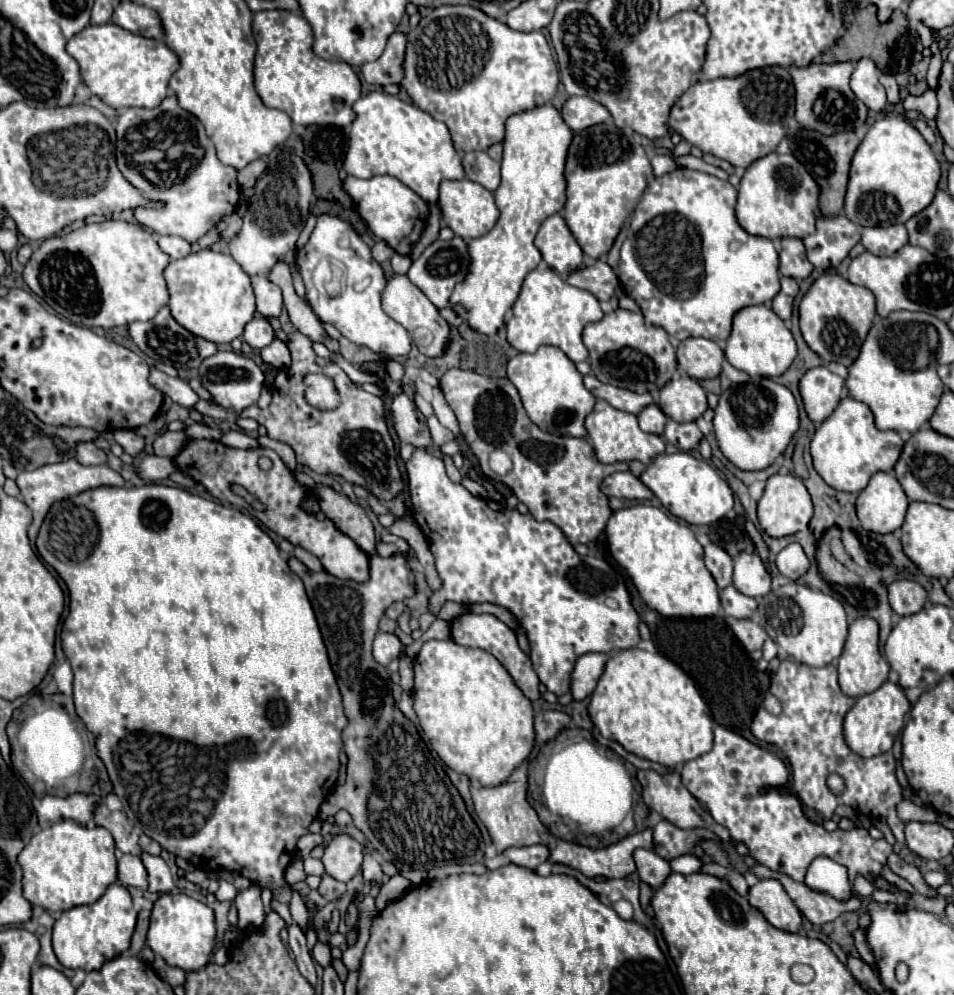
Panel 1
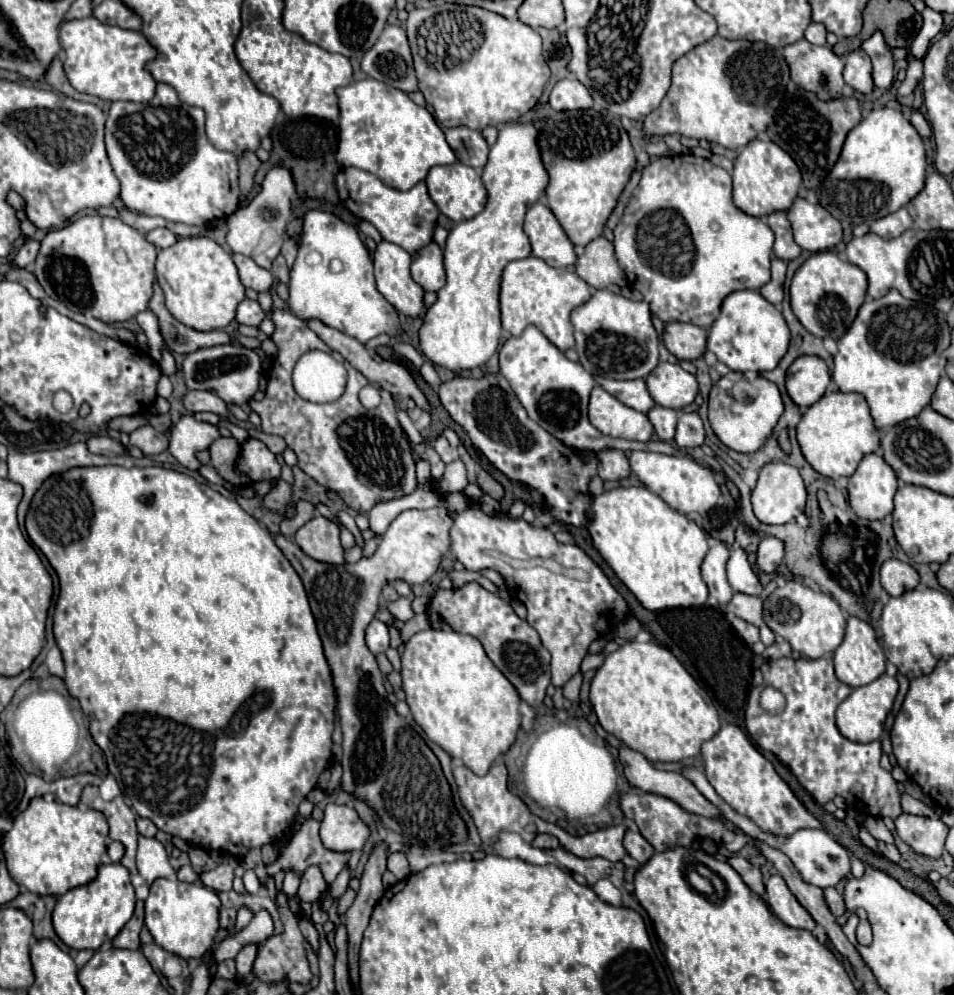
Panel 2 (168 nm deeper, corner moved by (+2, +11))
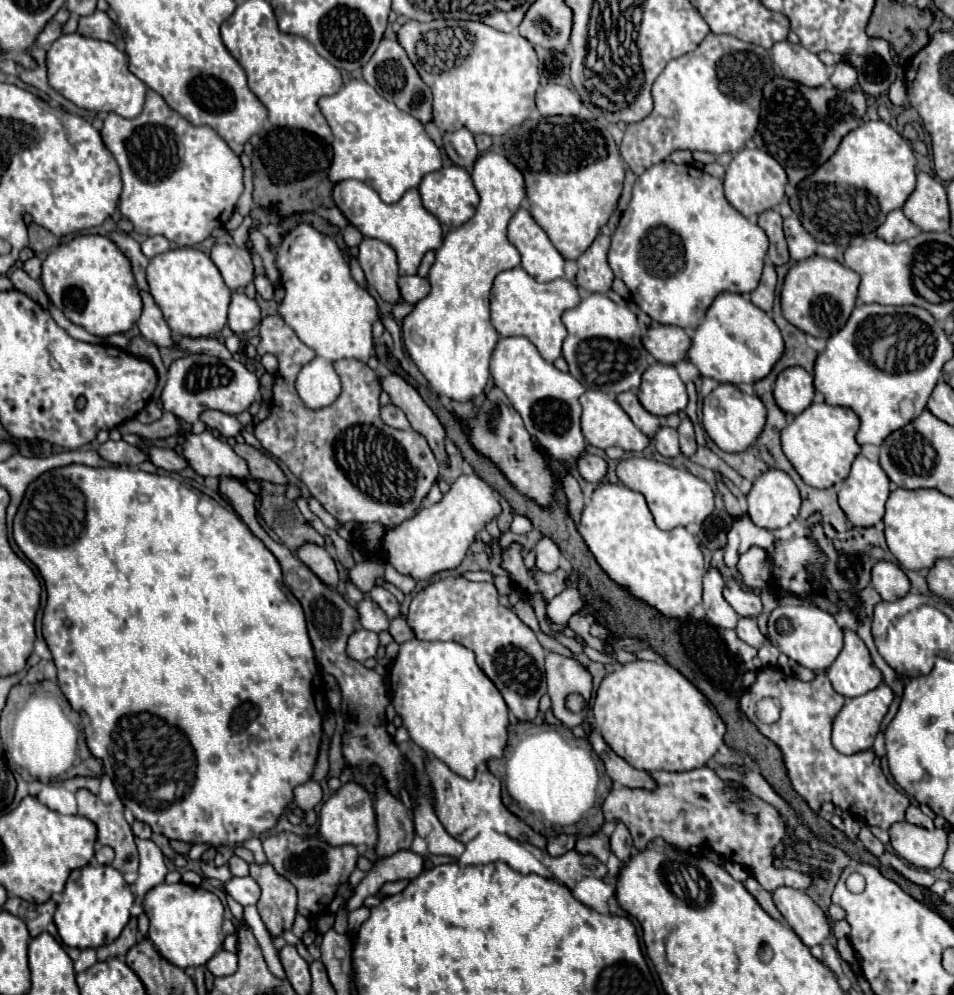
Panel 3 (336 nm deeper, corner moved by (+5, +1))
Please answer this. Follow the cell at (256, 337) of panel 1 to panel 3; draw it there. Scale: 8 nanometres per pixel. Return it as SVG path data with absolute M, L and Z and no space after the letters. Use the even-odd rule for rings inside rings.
M234 293L228 309L228 325L234 333L250 333L260 323L260 307L254 299L248 299L244 293Z

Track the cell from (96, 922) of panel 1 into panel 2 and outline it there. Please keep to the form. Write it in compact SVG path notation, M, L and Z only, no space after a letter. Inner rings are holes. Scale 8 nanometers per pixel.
M101 863L93 881L69 889L59 897L53 909L53 927L59 939L71 949L99 949L123 929L123 925L131 919L133 909L135 891L129 881L129 871L121 863Z

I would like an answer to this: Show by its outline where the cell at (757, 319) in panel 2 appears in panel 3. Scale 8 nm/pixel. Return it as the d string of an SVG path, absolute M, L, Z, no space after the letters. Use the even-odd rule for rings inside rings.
M722 293L710 305L704 323L696 327L696 333L692 337L692 347L688 349L688 361L692 361L698 367L702 377L714 377L720 383L740 385L740 383L756 383L764 379L772 371L772 367L776 365L782 353L784 353L784 341L776 323L756 305L752 305L748 297L736 293Z

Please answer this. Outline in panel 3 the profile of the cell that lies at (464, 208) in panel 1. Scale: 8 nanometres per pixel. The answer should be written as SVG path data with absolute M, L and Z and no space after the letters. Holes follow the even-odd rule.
M450 165L450 167L442 167L440 171L428 173L422 183L420 183L420 197L422 197L422 205L444 225L448 227L460 227L464 225L468 219L472 219L474 211L476 211L476 203L480 201L480 197L476 195L476 189L472 185L470 175L458 167L458 165Z

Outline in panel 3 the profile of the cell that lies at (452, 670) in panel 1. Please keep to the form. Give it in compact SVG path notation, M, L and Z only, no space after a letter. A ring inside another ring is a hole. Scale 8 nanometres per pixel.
M412 639L400 645L400 653L390 669L390 691L396 713L402 717L410 739L428 755L446 763L456 775L472 779L476 767L492 757L502 757L508 741L508 707L496 685L480 671L470 649L454 641L420 641Z

